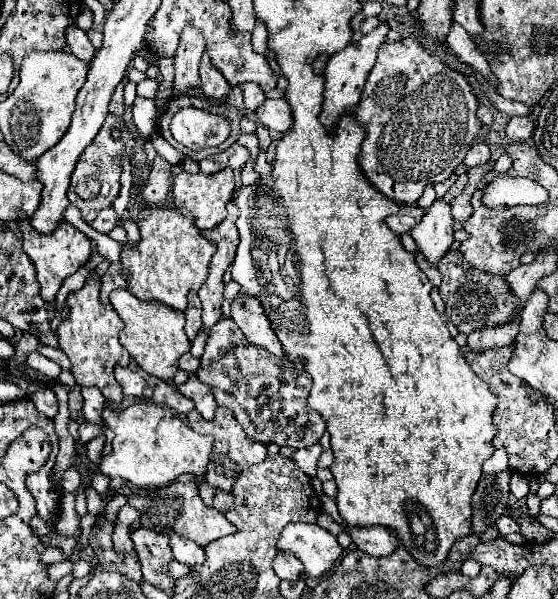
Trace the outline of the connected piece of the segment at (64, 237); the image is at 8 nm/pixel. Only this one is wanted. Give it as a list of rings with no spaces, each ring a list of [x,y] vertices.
[[[28,218],[18,220],[18,224],[22,224],[22,232],[24,232],[24,252],[30,256],[36,268],[36,282],[40,284],[40,296],[44,302],[52,304],[56,300],[56,292],[60,290],[62,282],[90,260],[90,252],[92,252],[90,240],[82,232],[74,230],[74,226],[70,226],[68,222],[62,222],[50,236],[42,236],[34,232],[34,228],[30,228]]]

